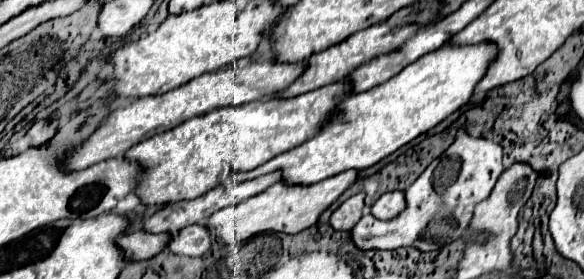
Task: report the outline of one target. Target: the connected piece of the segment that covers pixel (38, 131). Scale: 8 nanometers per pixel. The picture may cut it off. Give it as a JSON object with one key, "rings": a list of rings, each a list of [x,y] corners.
{"rings":[[[36,121],[32,125],[32,129],[28,131],[28,135],[32,137],[30,145],[44,145],[48,139],[52,139],[52,135],[58,129],[58,121]]]}

